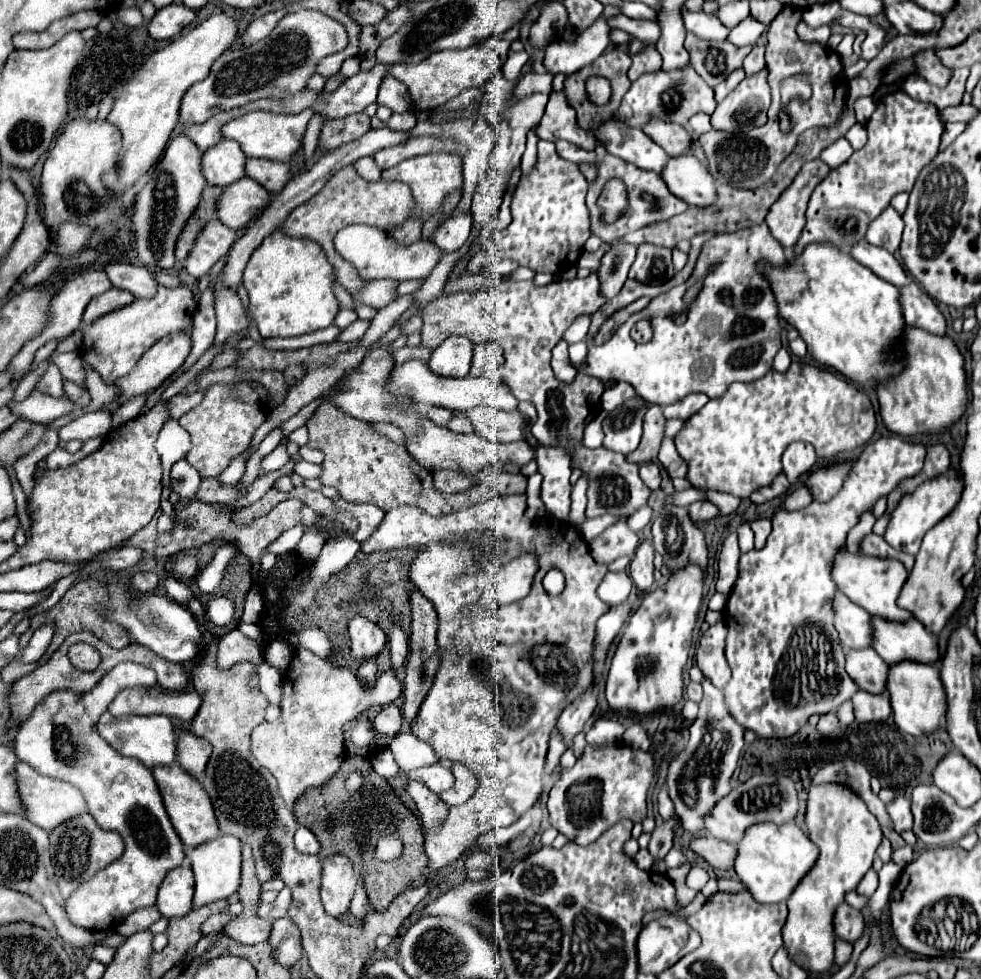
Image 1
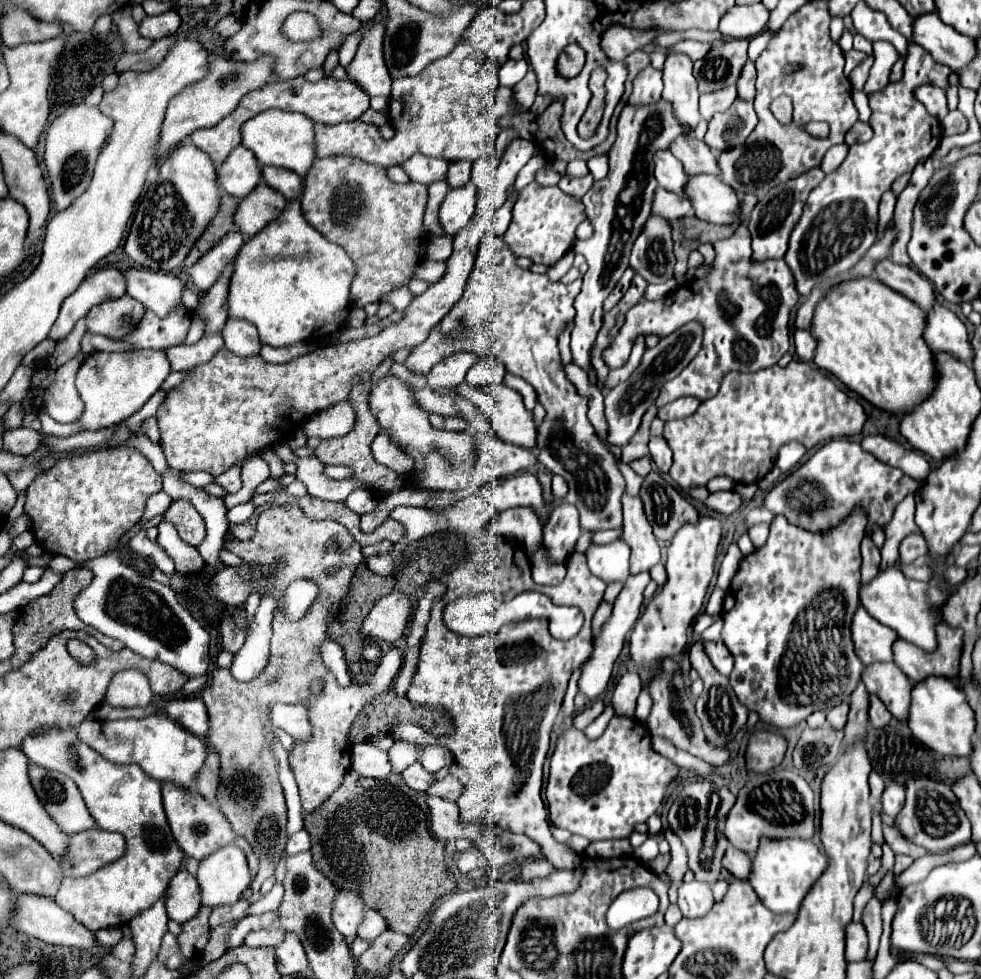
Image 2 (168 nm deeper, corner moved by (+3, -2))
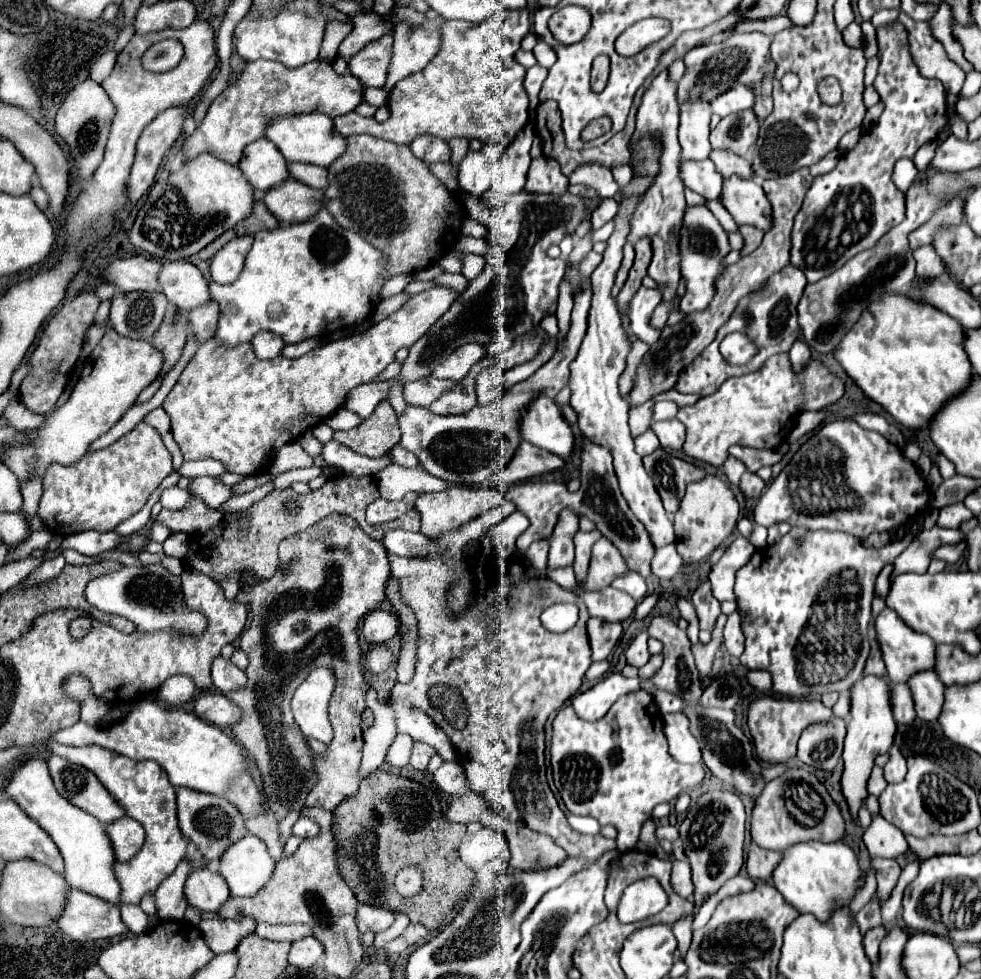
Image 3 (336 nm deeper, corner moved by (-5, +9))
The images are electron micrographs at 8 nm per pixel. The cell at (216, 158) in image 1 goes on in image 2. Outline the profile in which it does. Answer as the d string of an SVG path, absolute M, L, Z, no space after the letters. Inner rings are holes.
M239 145L225 163L217 167L219 185L233 197L247 197L261 183L261 165L257 157L243 145Z

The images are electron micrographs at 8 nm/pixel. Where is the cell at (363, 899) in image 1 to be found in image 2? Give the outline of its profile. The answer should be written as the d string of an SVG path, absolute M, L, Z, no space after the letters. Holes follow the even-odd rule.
M365 911L363 927L359 927L359 937L365 941L375 941L387 929L387 921L377 911Z

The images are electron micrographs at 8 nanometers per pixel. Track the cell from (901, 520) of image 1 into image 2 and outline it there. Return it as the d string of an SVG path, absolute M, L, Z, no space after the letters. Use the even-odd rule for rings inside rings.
M909 535L901 543L901 565L913 563L917 557L927 553L927 541L921 535Z

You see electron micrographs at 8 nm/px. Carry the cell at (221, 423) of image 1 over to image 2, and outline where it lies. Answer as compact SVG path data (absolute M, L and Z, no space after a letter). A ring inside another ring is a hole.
M517 139L507 147L503 161L493 175L493 185L477 195L475 215L467 227L455 235L445 277L433 283L423 295L415 297L403 311L403 317L385 327L379 335L321 347L287 365L267 363L259 355L243 359L223 347L211 361L189 369L187 377L175 389L167 391L165 401L155 415L161 431L159 445L169 467L177 471L207 471L211 475L221 475L259 449L289 441L307 417L345 401L353 385L367 383L383 359L399 349L413 349L423 343L429 331L461 299L477 257L479 241L491 229L493 213L505 201L507 187L515 183L517 173L531 157L533 145L529 145L529 141Z

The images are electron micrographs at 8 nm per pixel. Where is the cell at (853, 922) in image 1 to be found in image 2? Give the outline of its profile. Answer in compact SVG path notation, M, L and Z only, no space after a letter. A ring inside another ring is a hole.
M851 923L847 927L847 959L863 961L867 957L867 931L861 923Z

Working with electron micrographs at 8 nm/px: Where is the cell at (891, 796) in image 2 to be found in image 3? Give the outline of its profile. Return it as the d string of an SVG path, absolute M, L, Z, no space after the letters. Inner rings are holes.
M893 746L891 752L889 752L889 762L885 764L885 780L889 784L901 784L903 782L903 776L907 774L907 764L905 764L905 758L901 756L899 748Z

